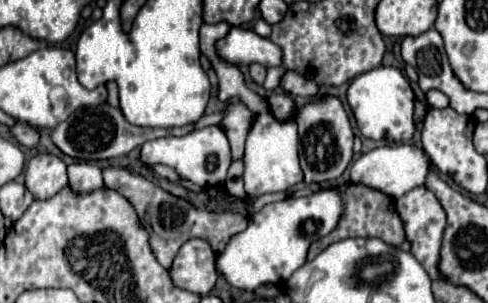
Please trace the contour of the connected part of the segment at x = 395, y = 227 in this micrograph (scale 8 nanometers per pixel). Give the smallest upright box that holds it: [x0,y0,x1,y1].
[307,184,405,261]

